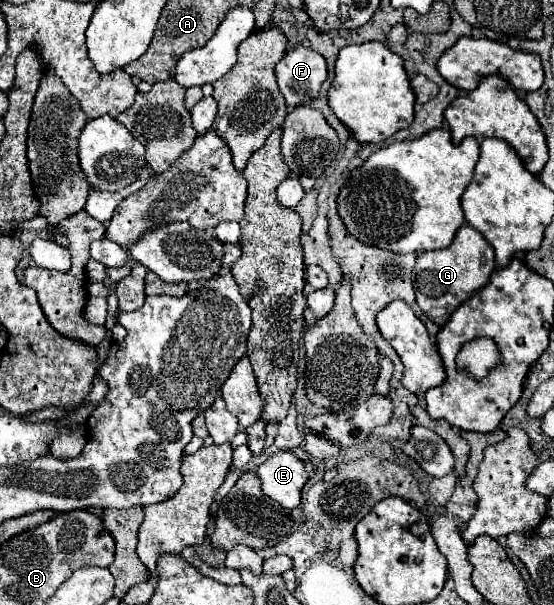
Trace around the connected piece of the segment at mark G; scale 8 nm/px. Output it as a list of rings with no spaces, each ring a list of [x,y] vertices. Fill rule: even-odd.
[[[462,225],[450,247],[440,251],[426,251],[418,255],[416,267],[414,267],[416,301],[424,311],[424,315],[442,327],[450,319],[454,309],[462,301],[466,301],[470,293],[476,291],[476,287],[482,287],[488,283],[494,267],[496,267],[494,249],[484,239],[484,235],[470,225]]]

